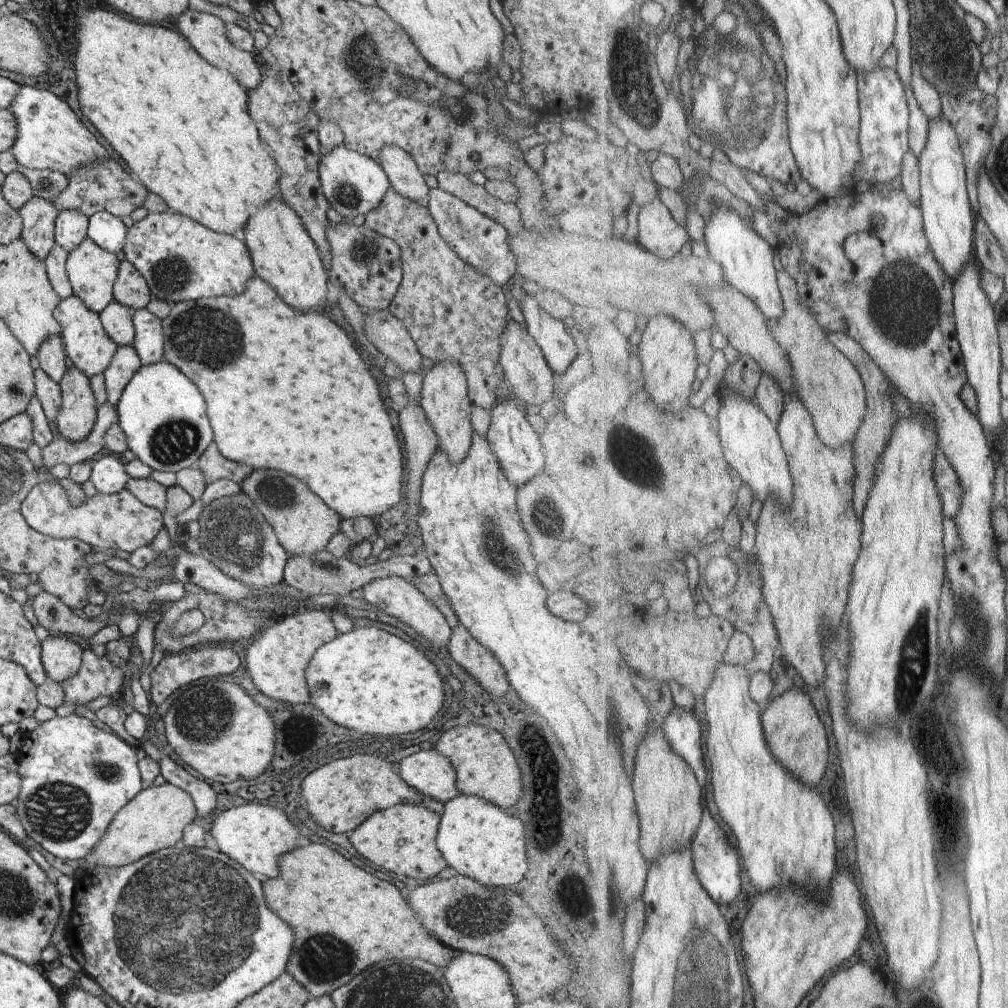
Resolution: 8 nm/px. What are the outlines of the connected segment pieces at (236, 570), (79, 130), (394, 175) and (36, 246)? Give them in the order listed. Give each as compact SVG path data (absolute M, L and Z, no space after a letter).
M242 491L204 505L199 524L197 540L202 555L226 577L254 589L270 589L283 582L283 571L290 557L279 544L272 526Z
M21 86L9 107L17 123L17 136L10 148L19 165L28 169L47 169L68 176L74 169L90 161L106 161L108 154L86 129L80 118L63 99L52 92Z
M402 148L381 149L379 164L383 167L391 188L418 205L427 205L429 188L417 163Z
M33 197L23 208L19 216L22 222L21 242L39 261L45 263L54 241L57 211L50 201Z

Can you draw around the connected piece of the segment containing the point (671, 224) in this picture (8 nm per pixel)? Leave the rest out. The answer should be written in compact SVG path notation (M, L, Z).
M661 197L636 209L630 229L638 242L664 258L680 255L682 248L694 239Z

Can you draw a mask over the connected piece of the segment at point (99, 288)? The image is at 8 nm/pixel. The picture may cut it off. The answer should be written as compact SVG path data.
M86 238L76 249L69 253L65 270L73 289L73 295L82 300L84 307L100 315L113 302L113 285L121 264L116 254L99 248Z

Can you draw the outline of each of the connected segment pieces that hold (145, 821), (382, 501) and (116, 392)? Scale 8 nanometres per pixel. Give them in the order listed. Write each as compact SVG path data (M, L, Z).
M165 783L143 789L113 817L104 837L92 848L97 867L119 868L133 864L164 848L182 842L184 828L193 823L197 811L192 798L183 789Z
M257 276L251 277L245 285L245 290L234 296L220 296L208 300L186 300L173 304L167 318L161 320L163 331L163 359L176 366L202 392L207 407L207 418L213 431L213 442L220 455L228 461L248 467L254 466L264 470L276 470L294 476L307 488L316 494L324 503L335 511L341 519L356 519L368 517L374 520L377 515L393 508L402 495L400 481L402 480L402 454L398 436L392 427L388 412L384 410L378 386L368 372L366 362L362 362L358 350L343 328L324 312L298 313L288 307L277 293Z
M122 346L112 358L110 367L103 373L107 402L117 405L128 382L140 370L142 364L133 346Z

